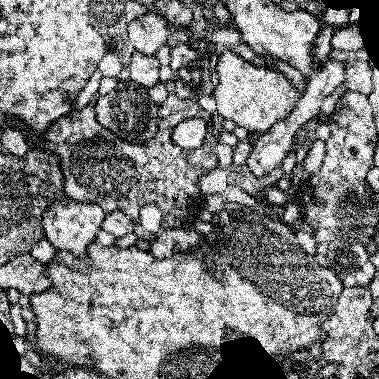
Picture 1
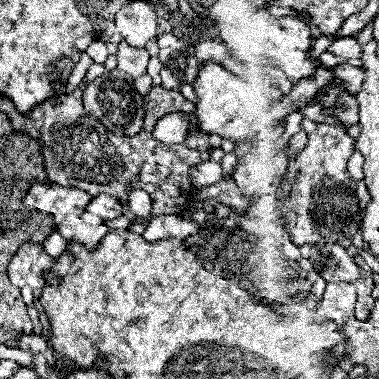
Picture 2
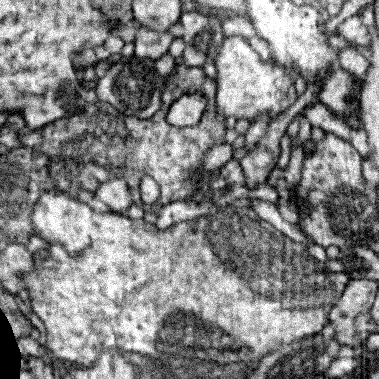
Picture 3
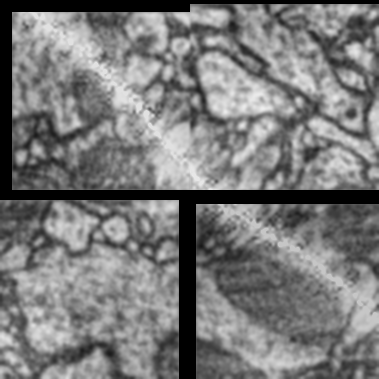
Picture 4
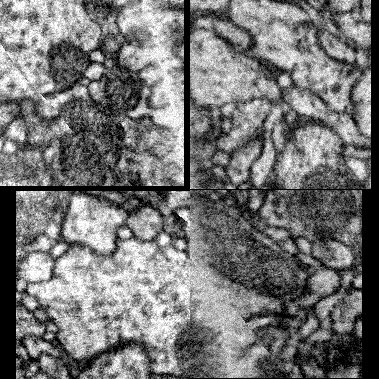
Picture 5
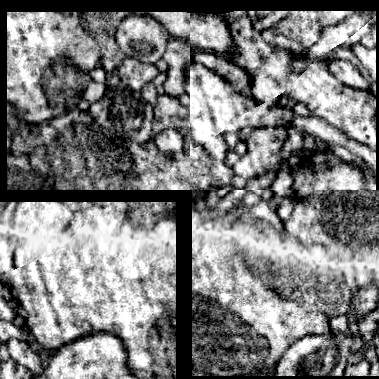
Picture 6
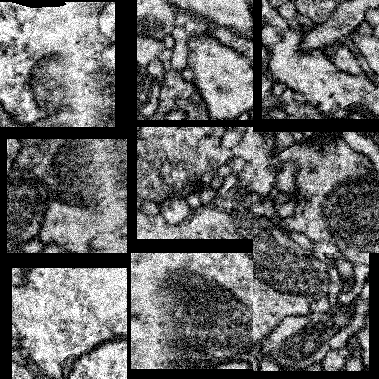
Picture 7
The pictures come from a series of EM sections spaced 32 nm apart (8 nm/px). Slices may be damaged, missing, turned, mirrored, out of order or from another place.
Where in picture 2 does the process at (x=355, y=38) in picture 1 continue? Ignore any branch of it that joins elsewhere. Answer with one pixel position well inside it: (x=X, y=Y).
(x=347, y=47)

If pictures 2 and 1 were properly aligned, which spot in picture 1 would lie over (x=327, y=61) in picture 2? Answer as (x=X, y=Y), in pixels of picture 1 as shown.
(x=336, y=56)

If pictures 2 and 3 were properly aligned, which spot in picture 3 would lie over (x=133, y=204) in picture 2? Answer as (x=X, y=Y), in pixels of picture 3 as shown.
(x=142, y=193)

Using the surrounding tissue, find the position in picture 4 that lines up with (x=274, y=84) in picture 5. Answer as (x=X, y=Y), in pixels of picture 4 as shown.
(x=289, y=104)

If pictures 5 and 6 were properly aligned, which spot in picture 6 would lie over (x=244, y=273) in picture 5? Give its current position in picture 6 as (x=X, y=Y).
(x=294, y=289)

